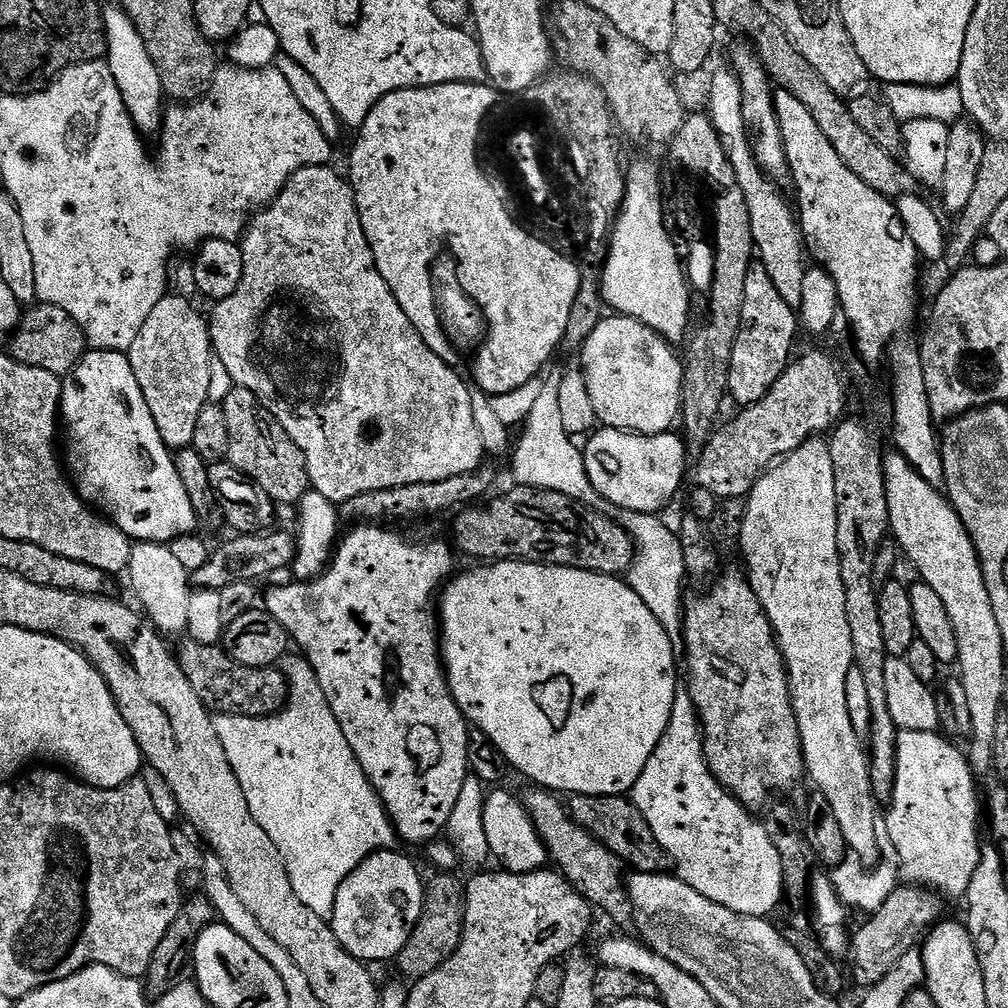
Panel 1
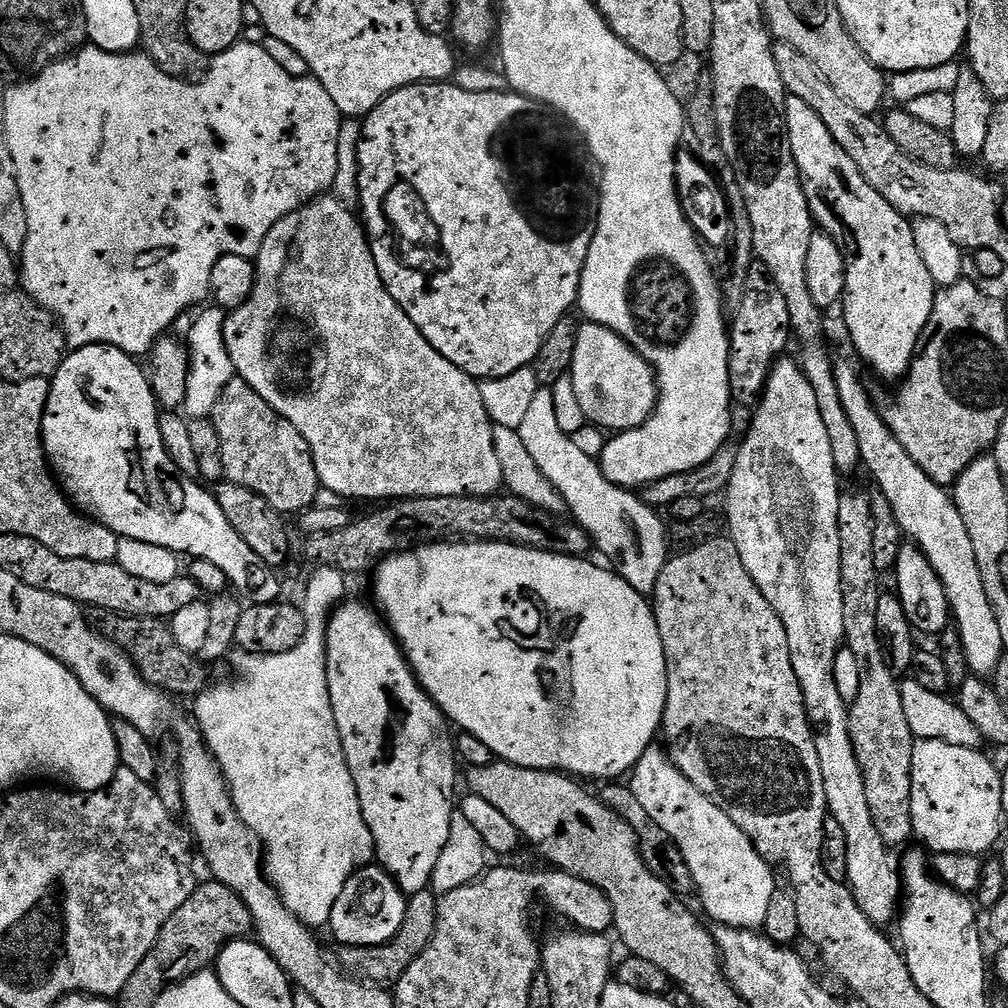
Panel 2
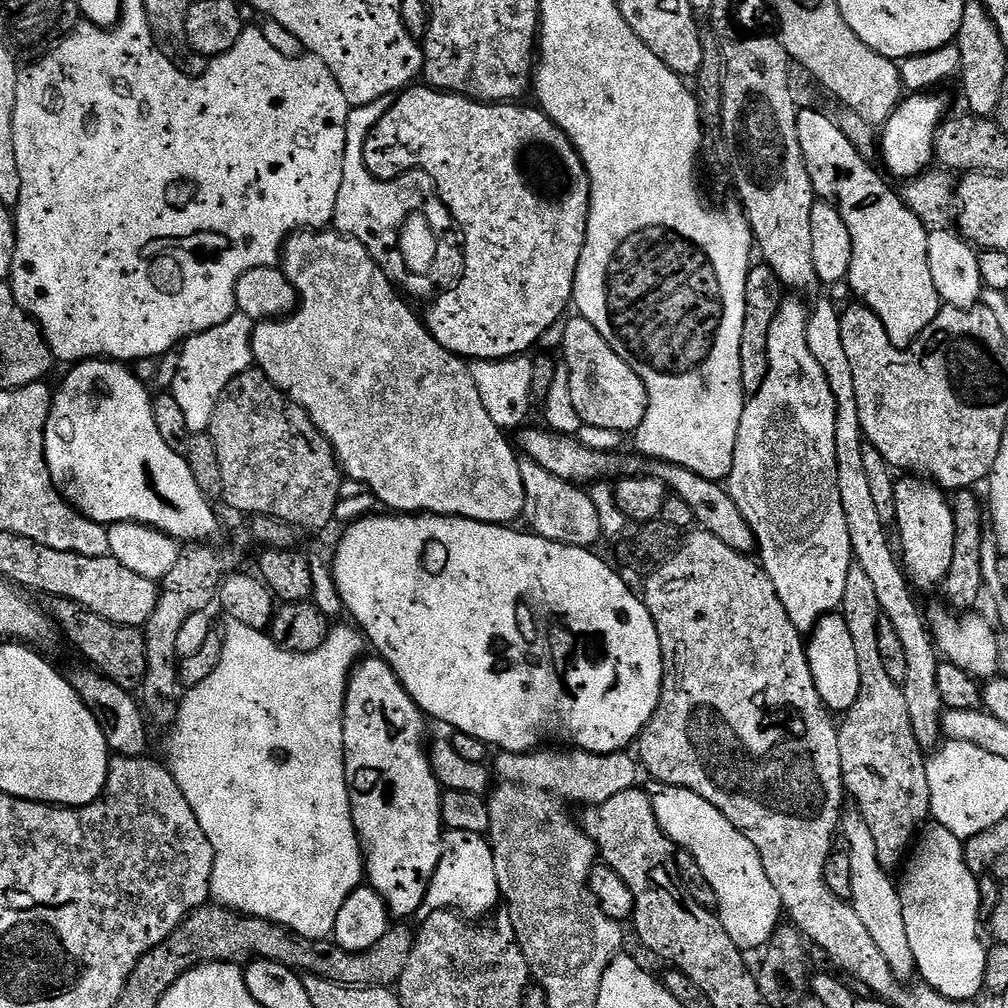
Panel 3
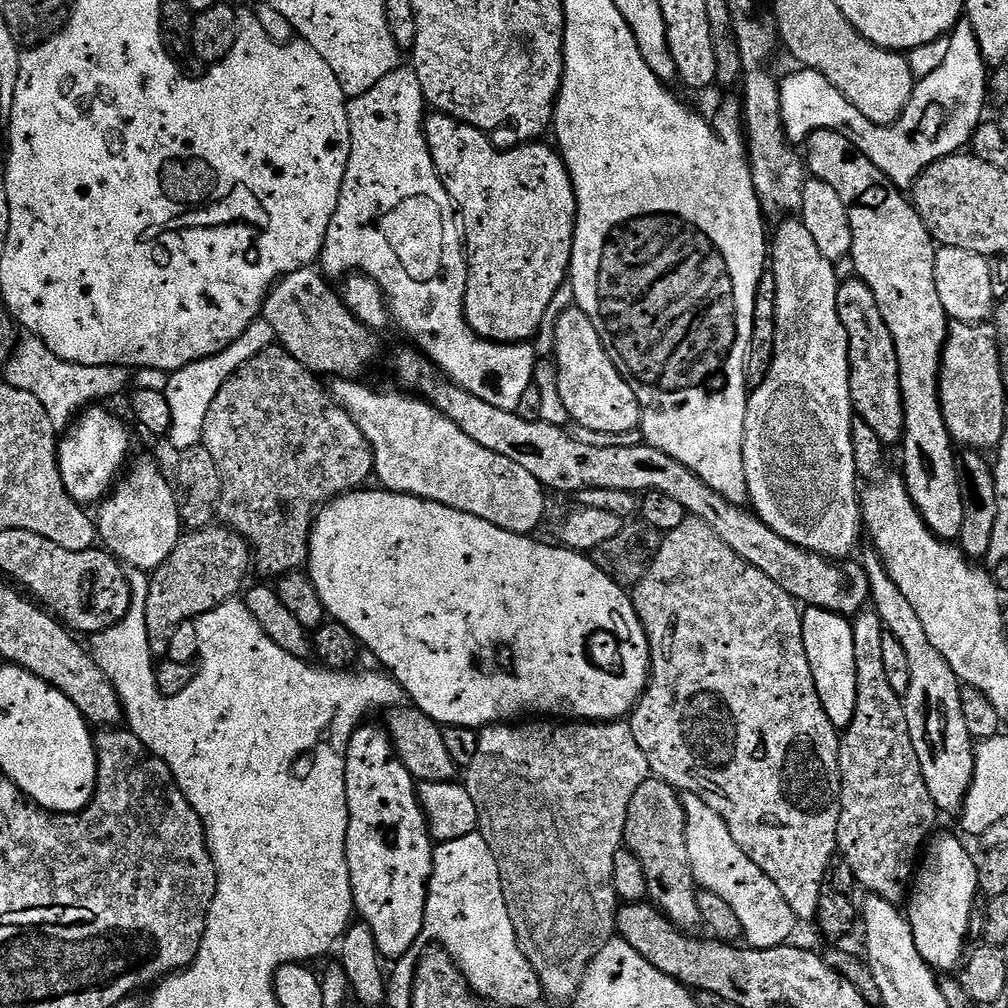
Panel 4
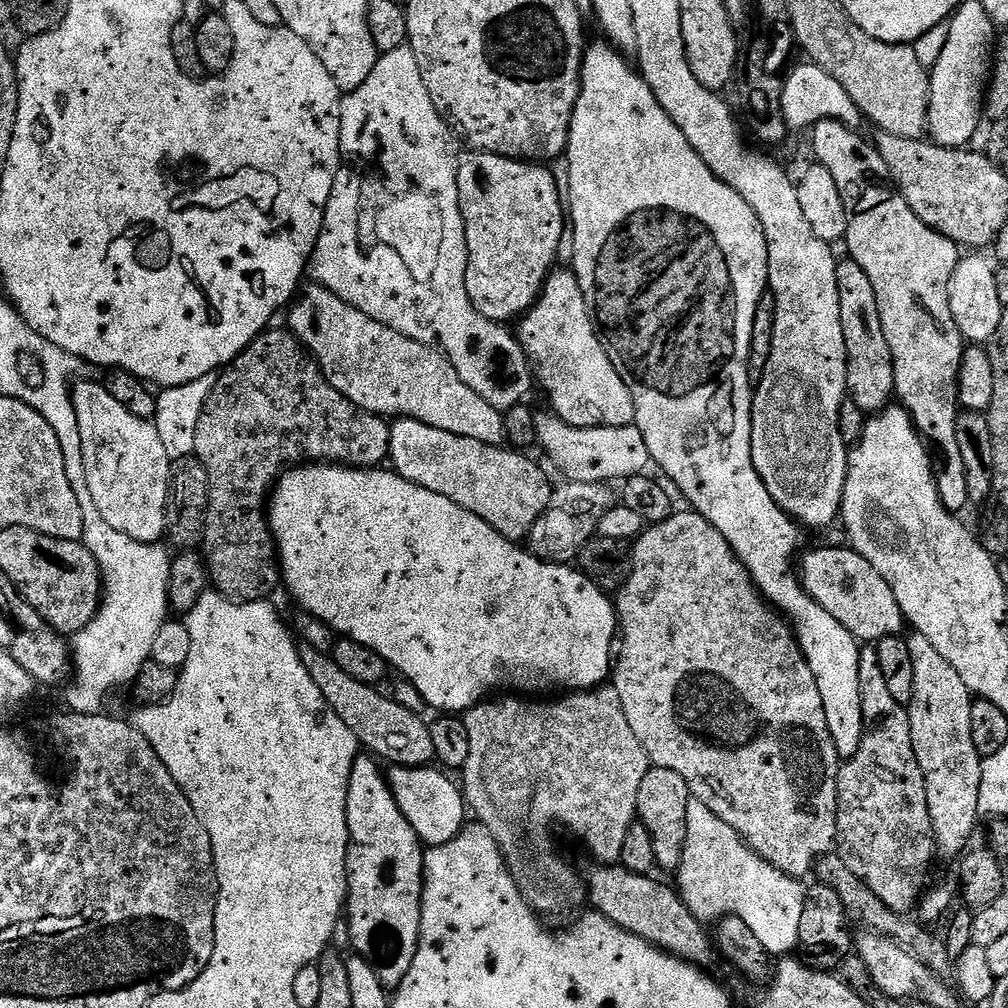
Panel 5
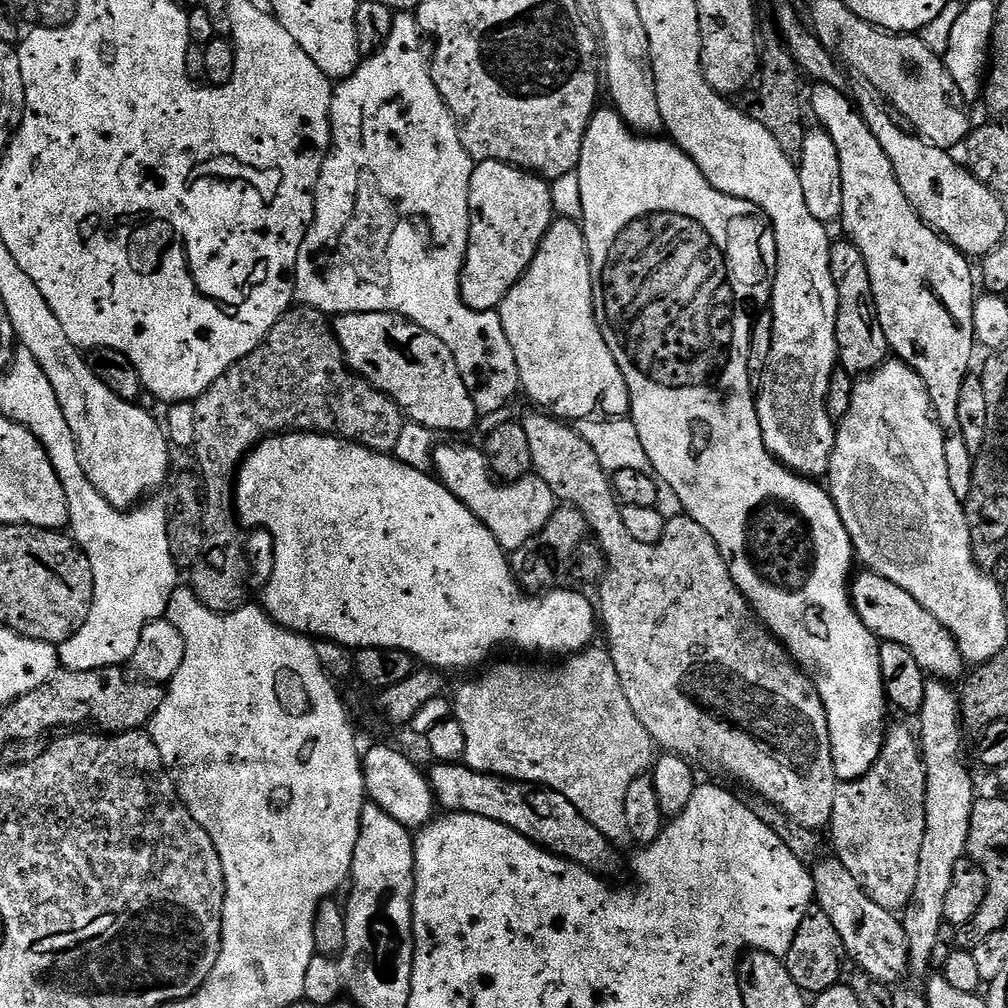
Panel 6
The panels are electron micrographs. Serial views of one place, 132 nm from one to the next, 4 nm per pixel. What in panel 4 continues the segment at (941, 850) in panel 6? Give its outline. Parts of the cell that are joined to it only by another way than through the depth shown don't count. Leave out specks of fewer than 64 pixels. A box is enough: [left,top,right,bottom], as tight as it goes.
[862,550,976,813]

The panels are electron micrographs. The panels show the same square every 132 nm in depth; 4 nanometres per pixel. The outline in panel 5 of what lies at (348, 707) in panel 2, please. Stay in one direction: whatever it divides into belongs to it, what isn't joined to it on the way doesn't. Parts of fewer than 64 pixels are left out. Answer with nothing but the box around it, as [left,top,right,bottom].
[346,755,425,990]

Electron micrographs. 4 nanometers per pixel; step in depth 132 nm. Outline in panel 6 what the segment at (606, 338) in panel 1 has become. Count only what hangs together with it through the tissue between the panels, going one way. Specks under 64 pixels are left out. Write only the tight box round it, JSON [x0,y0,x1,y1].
[498,219,630,422]

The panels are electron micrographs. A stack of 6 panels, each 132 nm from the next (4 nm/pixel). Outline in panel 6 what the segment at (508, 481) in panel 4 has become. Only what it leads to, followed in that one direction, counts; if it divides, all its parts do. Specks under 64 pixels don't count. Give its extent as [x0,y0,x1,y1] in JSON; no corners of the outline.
[434,443,558,550]

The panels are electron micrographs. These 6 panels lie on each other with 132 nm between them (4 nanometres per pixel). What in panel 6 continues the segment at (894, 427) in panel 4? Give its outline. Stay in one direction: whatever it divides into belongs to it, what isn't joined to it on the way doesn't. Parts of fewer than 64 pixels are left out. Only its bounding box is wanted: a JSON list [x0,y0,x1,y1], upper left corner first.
[830,238,890,378]

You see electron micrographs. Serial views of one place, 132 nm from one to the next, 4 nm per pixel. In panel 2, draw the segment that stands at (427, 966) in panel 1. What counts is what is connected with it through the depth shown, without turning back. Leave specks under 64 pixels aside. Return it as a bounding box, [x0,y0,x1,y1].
[334,890,438,989]

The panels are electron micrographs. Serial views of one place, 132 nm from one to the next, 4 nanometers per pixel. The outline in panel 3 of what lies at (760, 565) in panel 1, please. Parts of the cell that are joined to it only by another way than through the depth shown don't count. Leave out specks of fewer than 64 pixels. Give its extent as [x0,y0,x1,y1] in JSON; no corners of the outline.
[726,298,916,978]

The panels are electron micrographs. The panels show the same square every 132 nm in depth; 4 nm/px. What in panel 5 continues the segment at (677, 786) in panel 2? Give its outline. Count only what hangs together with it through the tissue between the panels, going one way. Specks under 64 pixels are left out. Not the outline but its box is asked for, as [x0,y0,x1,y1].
[678,799,805,957]

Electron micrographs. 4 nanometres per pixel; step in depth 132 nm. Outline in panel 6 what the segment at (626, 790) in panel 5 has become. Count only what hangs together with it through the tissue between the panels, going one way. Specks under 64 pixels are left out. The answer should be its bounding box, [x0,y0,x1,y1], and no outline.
[454,647,654,842]

